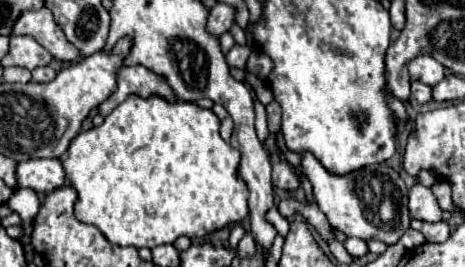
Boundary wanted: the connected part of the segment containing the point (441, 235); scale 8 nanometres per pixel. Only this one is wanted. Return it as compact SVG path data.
M411 220L411 228L419 230L427 242L445 242L449 238L449 226L443 220L435 224L429 224L423 220Z

